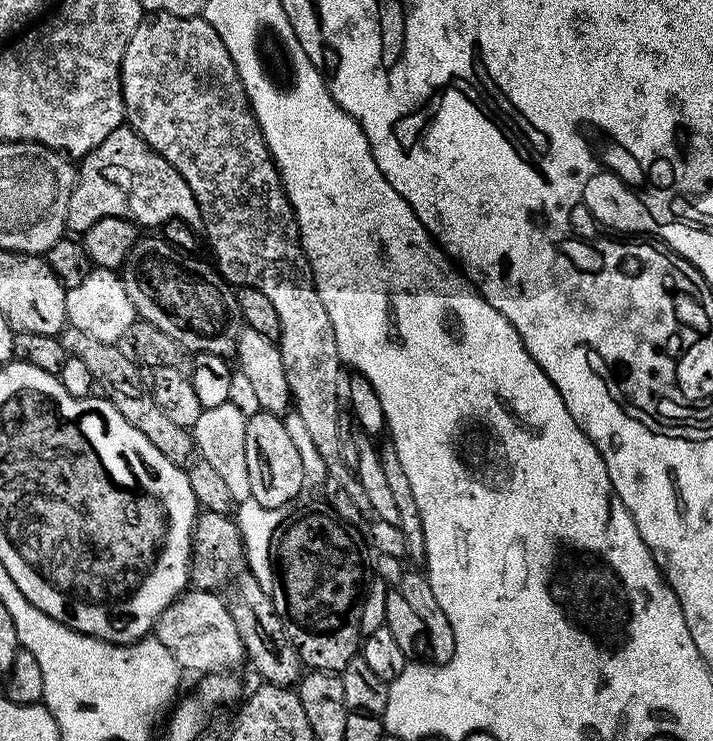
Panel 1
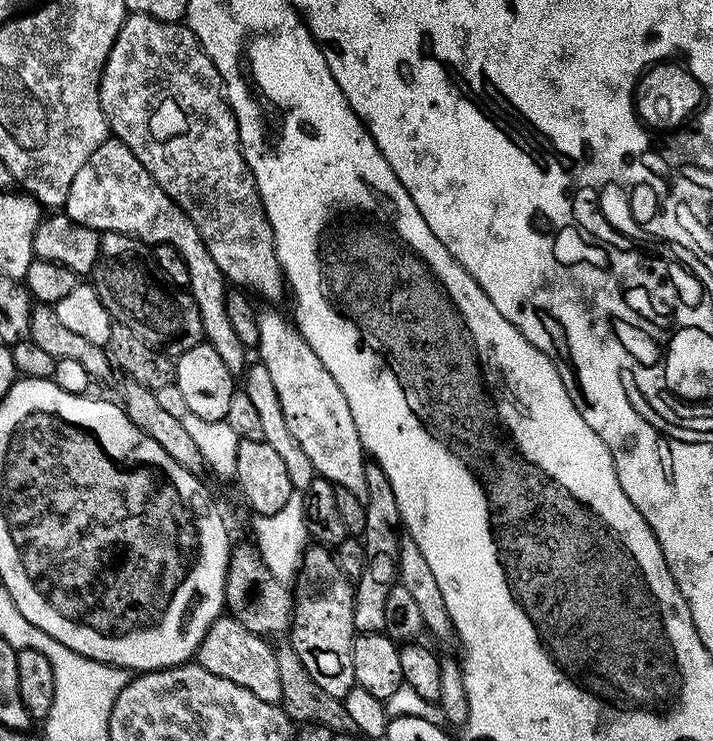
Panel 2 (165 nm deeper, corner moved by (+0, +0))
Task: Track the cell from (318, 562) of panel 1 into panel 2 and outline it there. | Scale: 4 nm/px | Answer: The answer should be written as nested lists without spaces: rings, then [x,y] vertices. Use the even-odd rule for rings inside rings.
[[[308,546],[294,581],[290,643],[314,682],[339,700],[356,683],[350,654],[358,634],[354,626],[355,597],[353,581],[344,575],[336,556],[327,547]]]

